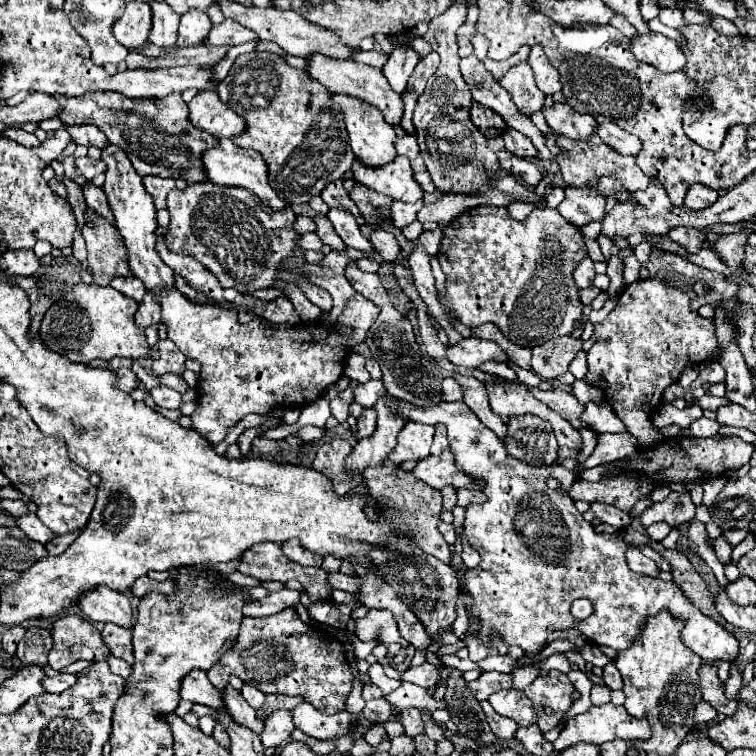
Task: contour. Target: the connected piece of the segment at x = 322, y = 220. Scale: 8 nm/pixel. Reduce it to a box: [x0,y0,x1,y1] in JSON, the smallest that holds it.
[314,215,344,251]

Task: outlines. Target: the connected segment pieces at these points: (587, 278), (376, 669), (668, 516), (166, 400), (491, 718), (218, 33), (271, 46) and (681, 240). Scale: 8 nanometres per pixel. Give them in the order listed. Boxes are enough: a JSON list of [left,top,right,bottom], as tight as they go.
[[574,257,594,289],[367,662,401,696],[642,491,696,527],[150,387,182,409],[480,701,518,741],[206,19,258,45],[256,40,286,58],[668,227,706,253]]

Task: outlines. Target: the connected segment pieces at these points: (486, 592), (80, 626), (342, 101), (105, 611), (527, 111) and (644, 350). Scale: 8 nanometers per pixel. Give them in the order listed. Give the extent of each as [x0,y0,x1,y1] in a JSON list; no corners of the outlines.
[[390,399,738,663],[48,615,110,671],[332,95,396,167],[76,587,132,627],[500,61,544,115],[586,279,718,435]]

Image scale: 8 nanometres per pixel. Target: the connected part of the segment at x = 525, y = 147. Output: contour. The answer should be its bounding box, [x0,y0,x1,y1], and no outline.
[502,129,540,161]

